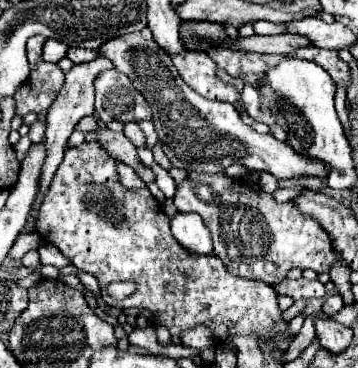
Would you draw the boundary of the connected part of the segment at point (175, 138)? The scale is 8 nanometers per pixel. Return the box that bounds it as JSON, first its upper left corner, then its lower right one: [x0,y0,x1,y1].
[98,28,328,178]

